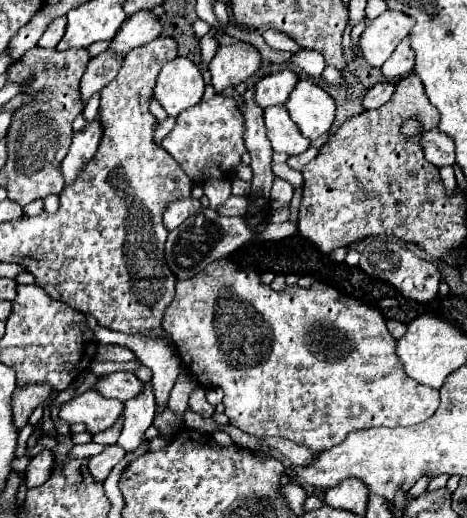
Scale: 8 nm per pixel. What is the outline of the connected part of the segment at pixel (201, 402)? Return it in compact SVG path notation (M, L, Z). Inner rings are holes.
M202 386L194 388L190 394L190 408L200 414L200 416L212 416L214 414L214 406L208 404L206 400L205 389Z

